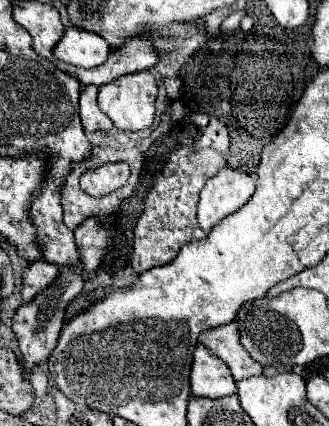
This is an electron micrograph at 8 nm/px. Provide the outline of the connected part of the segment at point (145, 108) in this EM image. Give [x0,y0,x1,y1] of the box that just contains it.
[99,70,157,130]

